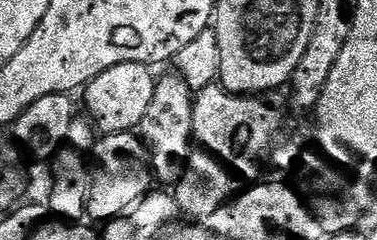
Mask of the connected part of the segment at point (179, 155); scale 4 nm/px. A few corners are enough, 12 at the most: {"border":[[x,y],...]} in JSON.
{"border":[[170,73],[142,118],[153,178],[176,185],[194,146],[195,92]]}

